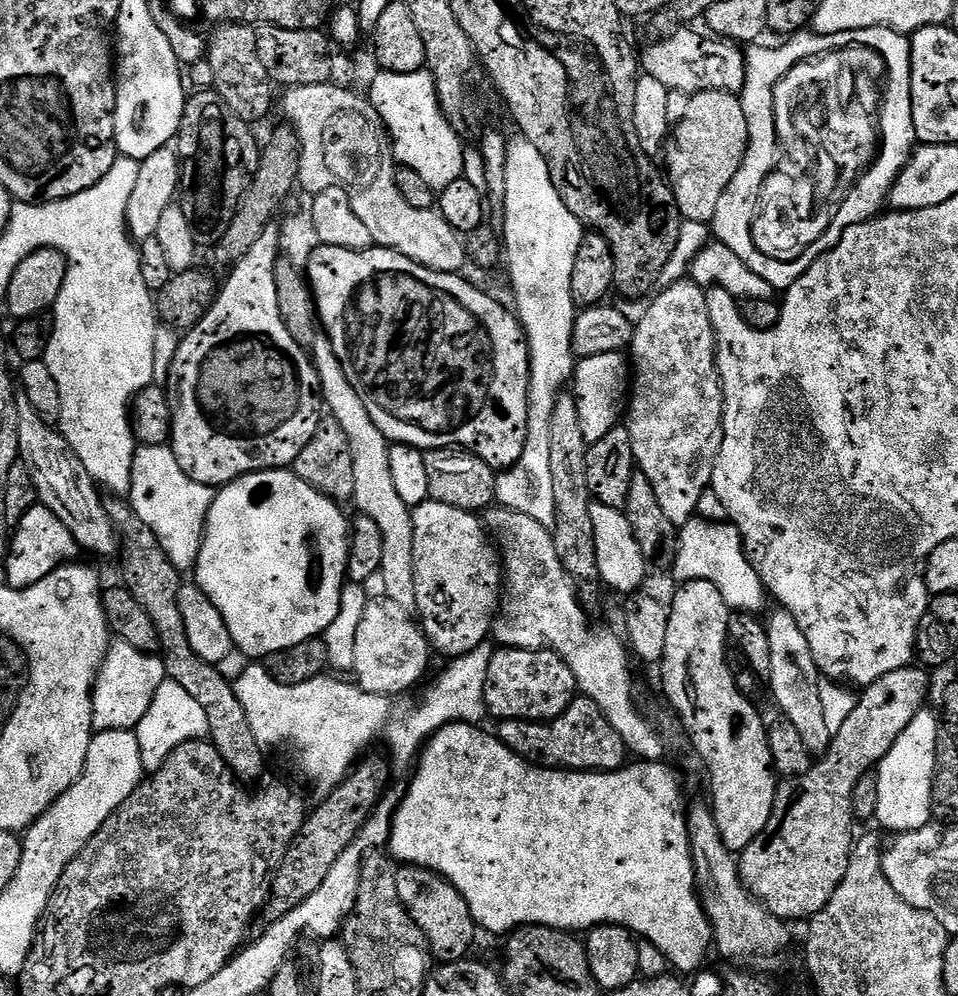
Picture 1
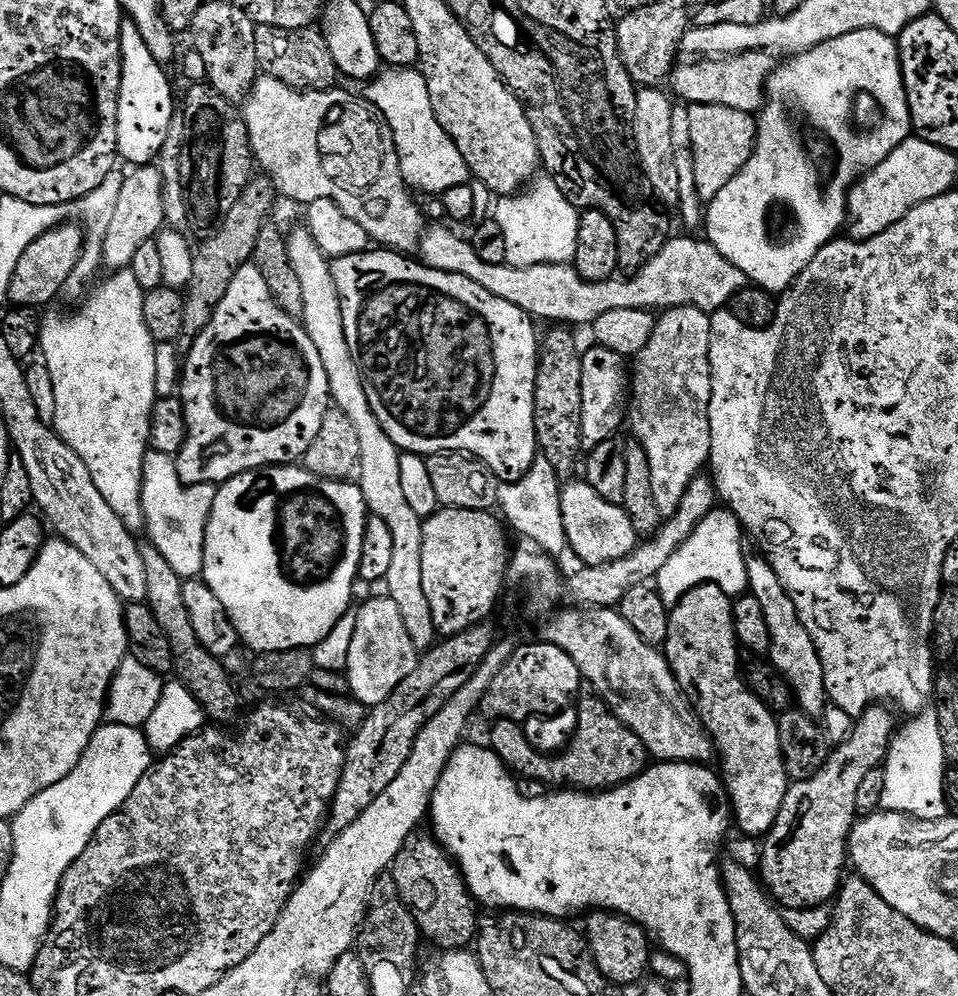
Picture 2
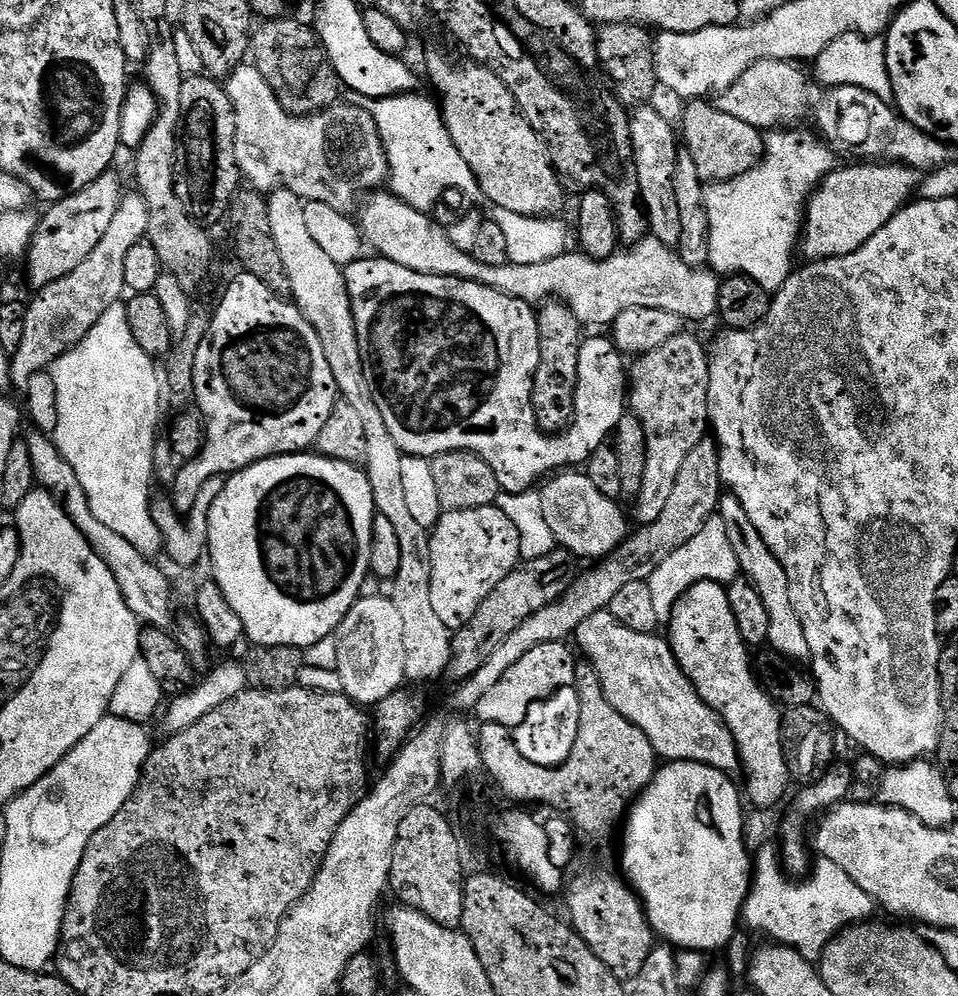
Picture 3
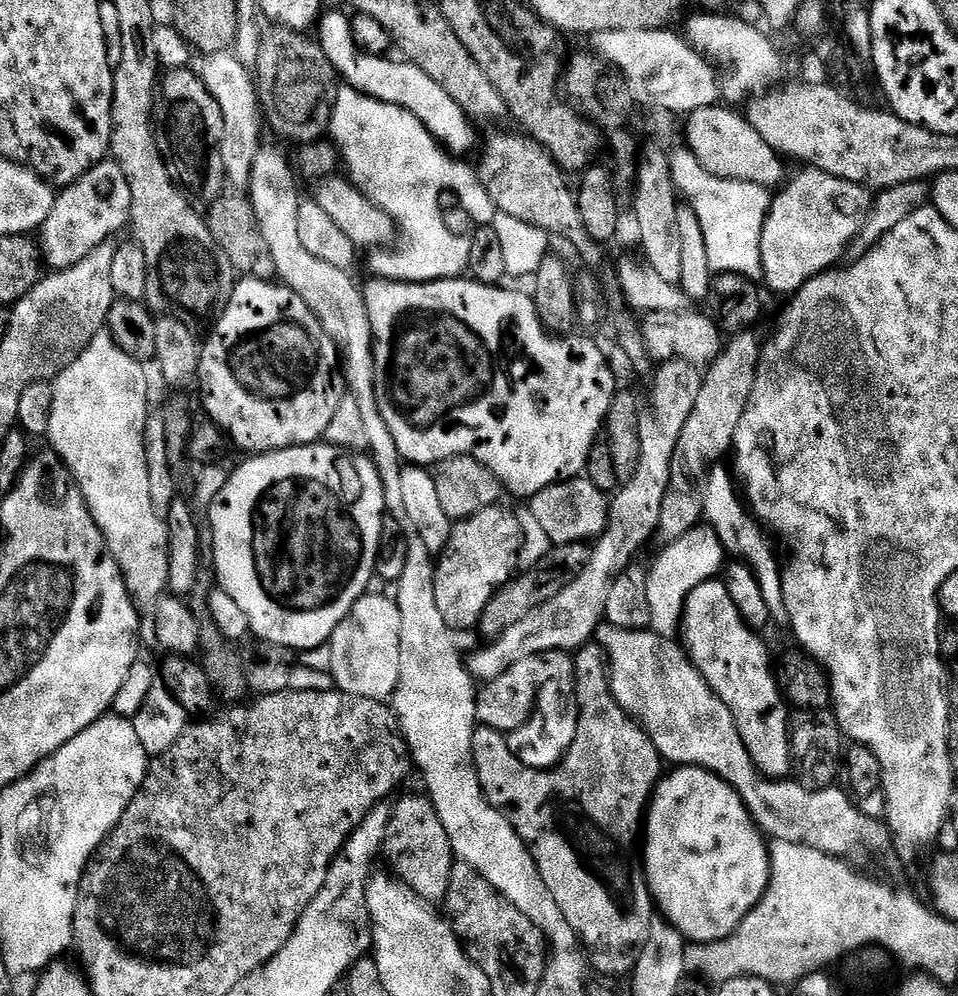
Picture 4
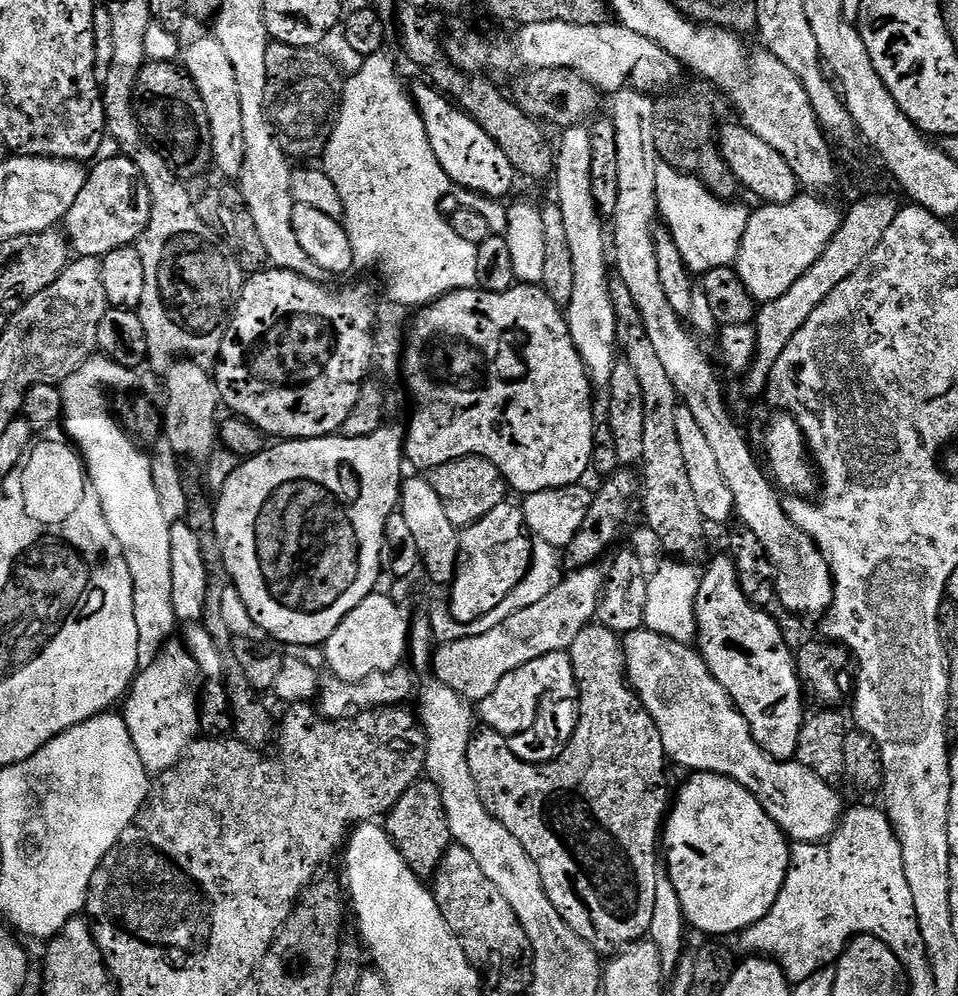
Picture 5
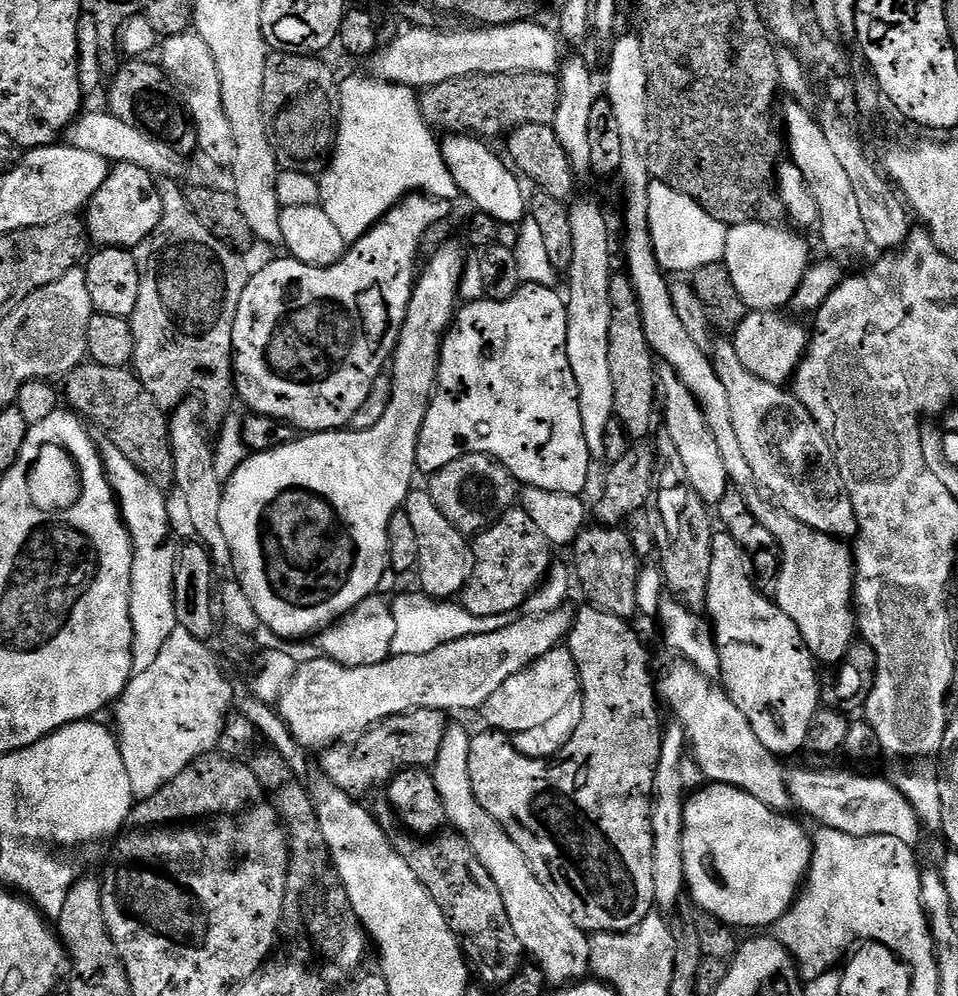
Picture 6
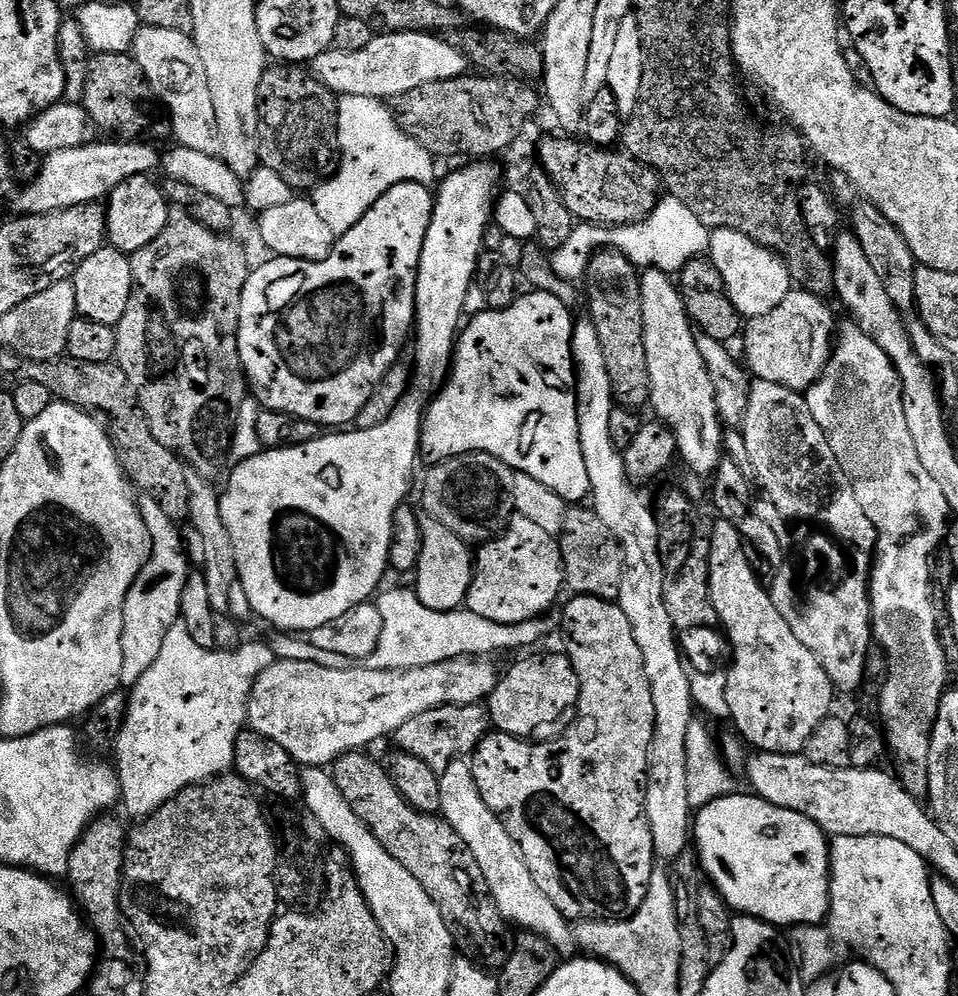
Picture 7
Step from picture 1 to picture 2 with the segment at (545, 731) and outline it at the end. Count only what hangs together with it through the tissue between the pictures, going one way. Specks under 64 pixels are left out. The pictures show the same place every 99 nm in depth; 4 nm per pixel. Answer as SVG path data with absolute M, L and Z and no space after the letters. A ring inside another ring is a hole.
M588 686L580 689L577 728L571 740L568 741L566 747L559 754L541 754L537 752L524 736L523 727L515 720L498 720L491 726L493 728L490 747L492 751L498 754L498 758L502 758L504 765L512 769L517 777L523 778L525 776L528 780L545 780L546 783L552 784L548 786L571 786L576 790L616 788L619 784L625 784L638 774L642 774L650 763L650 757L643 742L611 712L607 704L599 696L595 695L591 687Z

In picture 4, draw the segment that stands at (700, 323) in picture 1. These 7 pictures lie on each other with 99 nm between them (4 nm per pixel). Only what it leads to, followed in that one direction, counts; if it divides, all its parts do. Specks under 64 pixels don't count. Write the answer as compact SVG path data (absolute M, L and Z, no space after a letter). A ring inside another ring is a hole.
M666 360L655 369L652 380L652 413L645 415L640 422L642 438L642 458L636 473L611 497L608 510L608 524L604 533L598 537L592 548L590 562L586 570L562 590L562 594L542 602L526 618L514 622L496 640L485 643L466 660L468 673L473 681L487 682L497 680L514 662L530 658L543 652L575 653L583 644L595 637L600 625L605 623L606 602L610 602L610 590L614 582L633 563L632 560L644 548L647 540L656 534L656 527L662 518L662 502L666 490L672 482L672 459L678 446L678 438L686 426L686 418L698 402L698 390L702 390L704 377L701 369L685 360Z

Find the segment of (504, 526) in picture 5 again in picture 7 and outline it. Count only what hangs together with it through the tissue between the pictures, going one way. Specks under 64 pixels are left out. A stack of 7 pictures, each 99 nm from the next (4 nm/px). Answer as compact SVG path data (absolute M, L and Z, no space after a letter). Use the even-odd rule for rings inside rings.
M513 515L499 536L483 541L477 548L466 608L489 625L511 626L543 617L560 591L565 591L560 541L530 522L530 518Z

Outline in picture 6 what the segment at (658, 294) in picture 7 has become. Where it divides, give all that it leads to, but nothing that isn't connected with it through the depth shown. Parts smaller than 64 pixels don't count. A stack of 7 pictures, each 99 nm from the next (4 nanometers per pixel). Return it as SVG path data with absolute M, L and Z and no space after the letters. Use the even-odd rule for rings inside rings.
M664 366L659 369L658 384L662 389L662 424L664 420L664 428L682 456L691 485L705 504L709 506L720 504L722 494L729 490L730 481L726 474L726 466L722 462L722 453L718 450L718 442L710 432L704 411L700 409L694 394L686 390L682 378L678 378L678 374L674 374L672 368Z

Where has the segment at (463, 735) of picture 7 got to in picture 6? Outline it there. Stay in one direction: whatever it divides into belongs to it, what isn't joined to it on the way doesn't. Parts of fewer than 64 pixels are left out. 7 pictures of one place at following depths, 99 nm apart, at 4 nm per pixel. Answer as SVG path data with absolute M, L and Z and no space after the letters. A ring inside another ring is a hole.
M419 708L391 716L368 729L355 742L341 742L323 749L319 771L336 787L353 798L364 798L375 788L383 789L397 772L406 768L431 769L442 748L445 713L436 708Z

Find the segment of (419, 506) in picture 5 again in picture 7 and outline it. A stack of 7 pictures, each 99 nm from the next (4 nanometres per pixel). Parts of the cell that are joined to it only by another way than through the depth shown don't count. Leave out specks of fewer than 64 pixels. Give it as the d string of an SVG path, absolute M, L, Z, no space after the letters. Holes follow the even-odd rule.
M421 515L420 525L422 526L422 554L418 558L416 567L418 582L414 589L415 594L423 604L430 606L430 610L457 611L468 599L474 563L473 553L465 541L459 540L453 532L446 530L446 526L442 526L442 522L438 522L433 516Z

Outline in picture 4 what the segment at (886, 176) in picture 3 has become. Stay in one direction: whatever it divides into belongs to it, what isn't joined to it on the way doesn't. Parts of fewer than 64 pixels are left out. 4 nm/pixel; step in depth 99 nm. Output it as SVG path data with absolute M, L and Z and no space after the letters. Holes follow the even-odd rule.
M808 166L805 169L805 172L798 173L793 180L791 177L775 193L772 208L768 212L760 239L760 257L763 264L762 280L765 285L768 283L776 292L794 294L806 282L810 282L810 278L839 265L841 263L840 255L843 257L847 253L849 244L862 230L868 212L872 208L873 193L863 184L843 180L820 168Z

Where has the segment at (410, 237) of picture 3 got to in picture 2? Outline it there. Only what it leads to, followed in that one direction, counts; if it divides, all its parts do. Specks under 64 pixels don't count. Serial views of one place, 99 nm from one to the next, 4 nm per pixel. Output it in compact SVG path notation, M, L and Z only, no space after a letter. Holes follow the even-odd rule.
M432 226L425 231L418 249L419 259L434 270L462 274L470 278L470 282L478 282L482 290L490 290L490 294L518 306L518 310L537 321L552 320L548 322L559 322L564 326L591 326L610 310L667 310L687 304L711 314L721 311L733 294L746 287L742 270L722 258L722 254L718 254L713 244L704 238L691 240L688 236L677 235L669 239L660 253L646 262L646 266L624 278L628 280L613 278L606 282L586 282L572 264L539 264L529 268L516 268L510 263L491 264L474 254L474 246L465 237L463 240L444 227Z

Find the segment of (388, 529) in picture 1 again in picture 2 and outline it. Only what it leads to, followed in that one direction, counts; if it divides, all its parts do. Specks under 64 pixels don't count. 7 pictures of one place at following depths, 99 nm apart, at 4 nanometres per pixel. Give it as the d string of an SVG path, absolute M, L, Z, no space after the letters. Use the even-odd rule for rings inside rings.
M296 226L287 233L290 262L293 263L294 271L298 274L299 284L302 285L303 303L305 306L305 316L303 318L306 334L310 334L310 342L314 342L314 347L318 350L318 355L322 358L322 366L326 369L326 378L330 382L330 400L335 407L342 410L342 414L350 417L355 428L358 429L358 438L362 449L362 474L359 478L359 486L364 495L364 501L371 515L382 518L386 522L386 527L390 529L390 535L394 538L394 555L392 565L390 565L390 596L398 606L398 611L402 614L402 622L406 625L406 630L418 650L427 650L437 643L438 633L434 626L434 618L430 614L430 602L426 599L426 590L422 586L422 530L424 520L418 514L414 514L412 507L406 503L406 494L402 491L402 466L400 465L401 451L396 443L388 437L386 430L382 430L382 422L370 410L370 398L366 398L366 386L362 382L362 374L354 362L354 354L350 354L350 346L346 342L346 330L342 326L342 306L338 298L338 290L334 286L332 277L332 265L329 257L314 242L307 227Z

